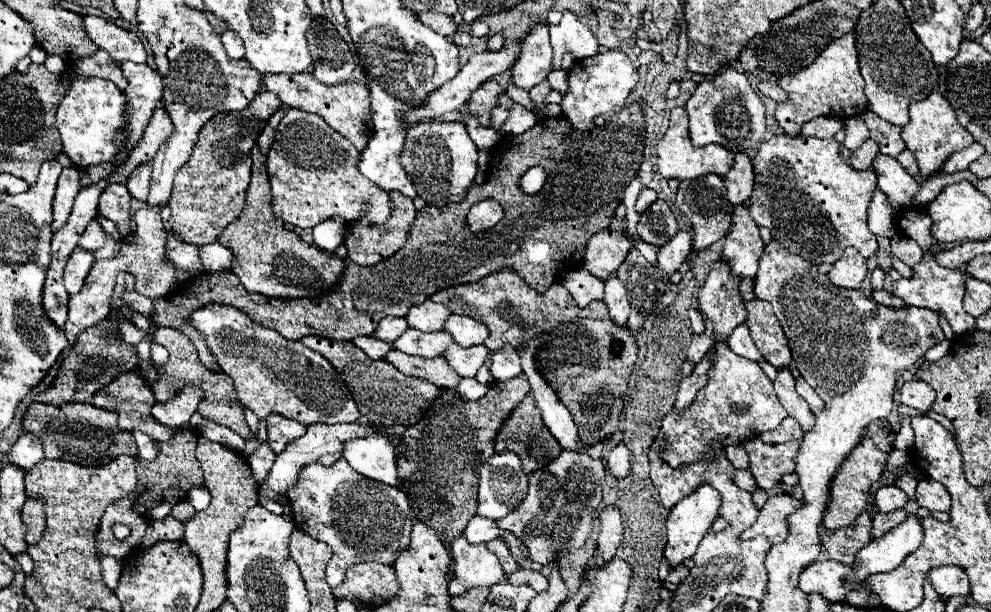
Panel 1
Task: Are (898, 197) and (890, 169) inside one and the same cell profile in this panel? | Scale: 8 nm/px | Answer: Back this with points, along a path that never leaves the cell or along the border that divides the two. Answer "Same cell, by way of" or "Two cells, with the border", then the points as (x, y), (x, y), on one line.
Same cell, by way of (891, 183)

